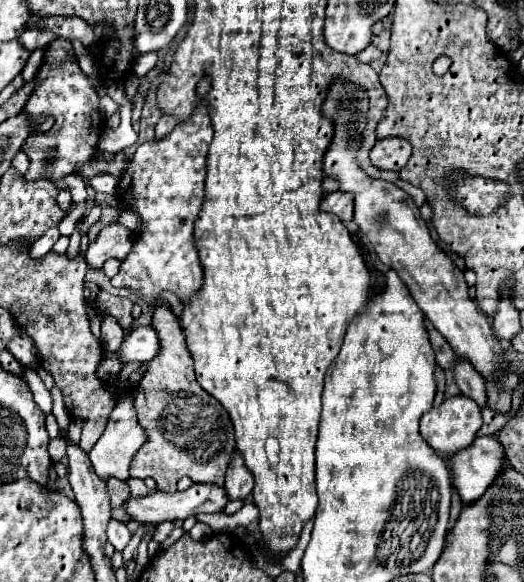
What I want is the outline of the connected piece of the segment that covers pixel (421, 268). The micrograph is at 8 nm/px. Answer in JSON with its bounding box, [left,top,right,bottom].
[322,77,502,377]

